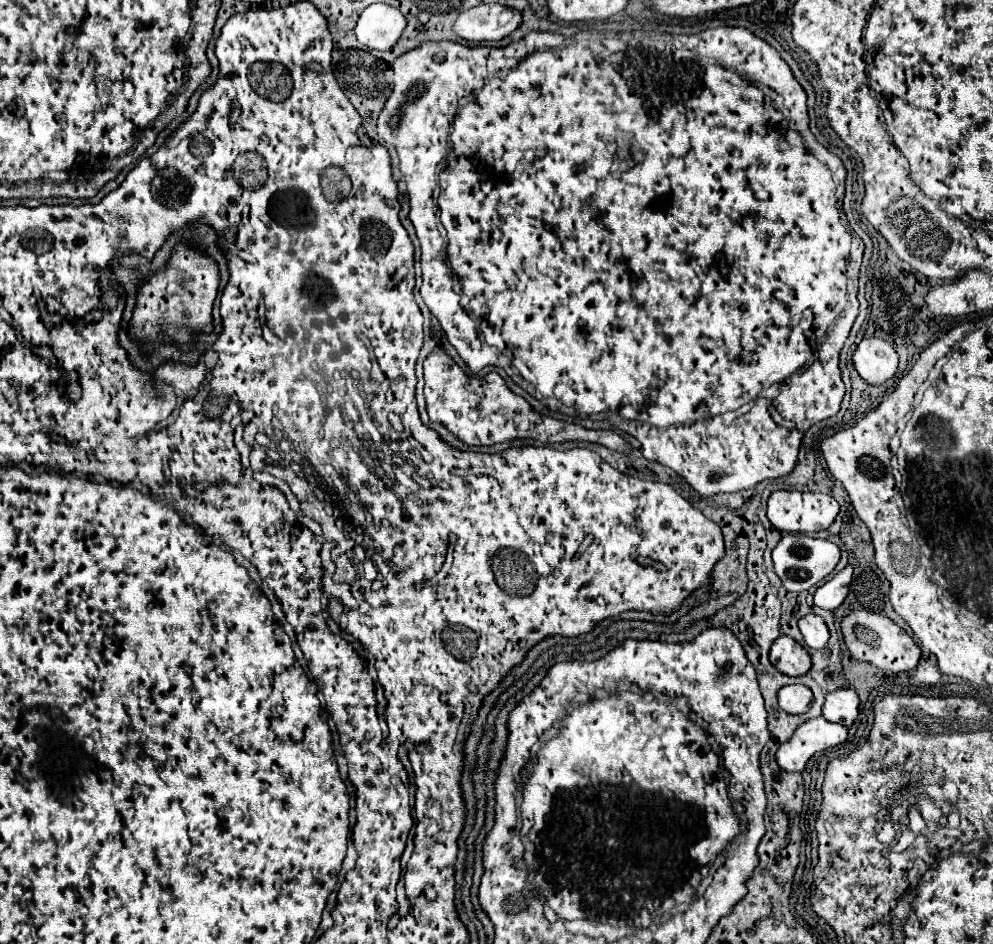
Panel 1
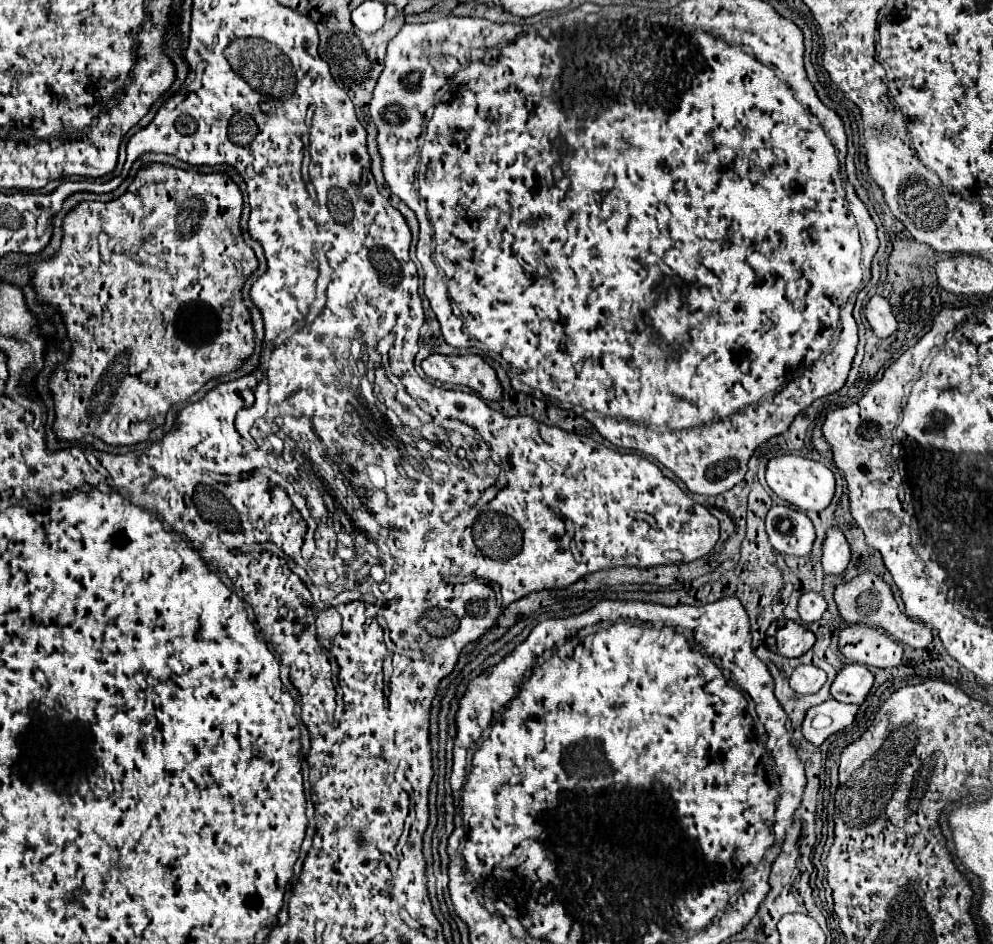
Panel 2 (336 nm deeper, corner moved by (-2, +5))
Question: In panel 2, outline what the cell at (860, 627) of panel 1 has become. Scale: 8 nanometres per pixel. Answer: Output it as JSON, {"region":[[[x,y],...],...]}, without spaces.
{"region":[[[859,573],[851,581],[837,585],[835,587],[835,603],[837,603],[837,609],[839,609],[841,617],[849,625],[865,623],[865,625],[871,625],[871,627],[881,627],[883,631],[887,631],[889,637],[893,637],[895,641],[899,641],[903,645],[923,649],[933,639],[931,629],[927,625],[923,625],[919,621],[913,621],[905,613],[899,611],[897,601],[893,599],[891,587],[881,577],[877,577],[875,573]]]}

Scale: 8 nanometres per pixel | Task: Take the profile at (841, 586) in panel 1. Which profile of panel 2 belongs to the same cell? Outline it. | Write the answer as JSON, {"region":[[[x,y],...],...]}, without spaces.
{"region":[[[837,525],[827,529],[823,539],[823,569],[825,573],[843,573],[849,563],[849,545]]]}

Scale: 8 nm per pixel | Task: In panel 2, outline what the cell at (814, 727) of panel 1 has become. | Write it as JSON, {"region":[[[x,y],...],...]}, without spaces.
{"region":[[[827,699],[821,705],[811,707],[807,711],[803,721],[803,735],[807,741],[819,747],[829,735],[851,725],[855,715],[857,715],[857,705]]]}

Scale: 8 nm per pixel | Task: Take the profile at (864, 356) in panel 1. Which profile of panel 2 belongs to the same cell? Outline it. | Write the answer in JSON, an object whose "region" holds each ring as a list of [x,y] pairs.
{"region":[[[873,295],[865,307],[867,321],[877,337],[889,337],[897,329],[897,321],[893,317],[891,305],[883,295]]]}

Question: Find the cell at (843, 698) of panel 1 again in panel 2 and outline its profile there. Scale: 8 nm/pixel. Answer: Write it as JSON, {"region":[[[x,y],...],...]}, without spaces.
{"region":[[[849,663],[837,673],[837,677],[831,685],[831,695],[833,695],[833,699],[837,699],[841,703],[861,705],[871,689],[871,685],[873,685],[873,673],[865,665]]]}

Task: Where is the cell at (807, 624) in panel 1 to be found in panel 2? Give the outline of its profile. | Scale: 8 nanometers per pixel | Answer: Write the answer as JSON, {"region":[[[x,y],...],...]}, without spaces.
{"region":[[[807,591],[799,597],[799,615],[803,619],[803,623],[811,623],[811,621],[817,621],[821,619],[823,611],[827,609],[827,601],[823,599],[821,593],[815,593],[815,591]]]}

